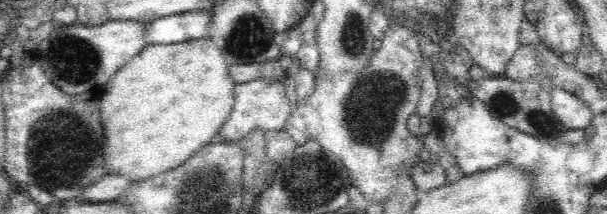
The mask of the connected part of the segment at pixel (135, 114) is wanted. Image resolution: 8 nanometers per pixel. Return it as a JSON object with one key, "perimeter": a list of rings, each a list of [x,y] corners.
{"perimeter":[[[210,38],[168,45],[148,44],[113,73],[105,94],[99,98],[105,128],[103,159],[107,173],[125,176],[131,182],[147,180],[173,170],[208,144],[229,118],[233,108],[233,86],[228,62]]]}

